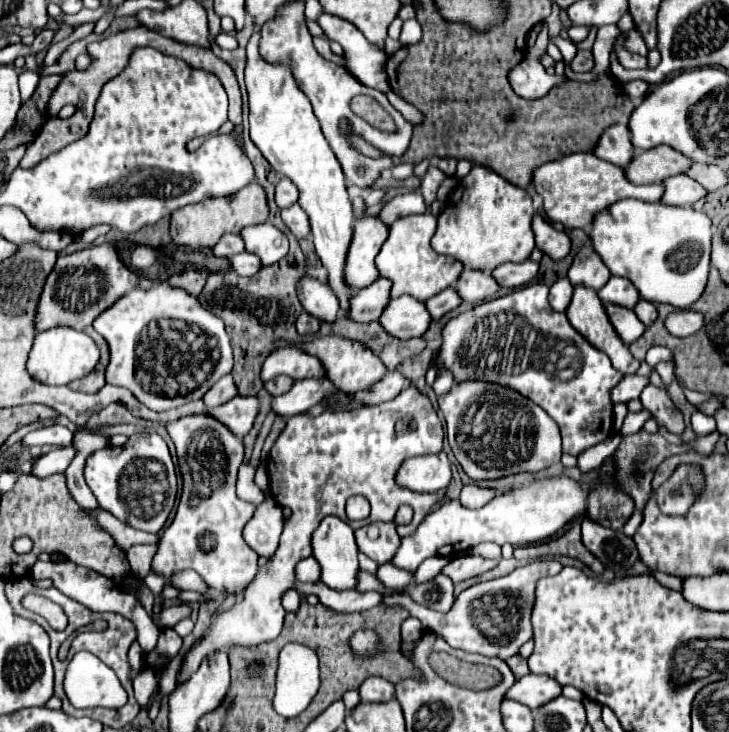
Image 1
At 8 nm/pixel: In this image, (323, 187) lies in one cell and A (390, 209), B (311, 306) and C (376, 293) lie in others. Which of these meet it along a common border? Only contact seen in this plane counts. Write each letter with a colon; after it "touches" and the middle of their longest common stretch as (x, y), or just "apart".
A: apart
B: touches (335, 295)
C: touches (348, 299)

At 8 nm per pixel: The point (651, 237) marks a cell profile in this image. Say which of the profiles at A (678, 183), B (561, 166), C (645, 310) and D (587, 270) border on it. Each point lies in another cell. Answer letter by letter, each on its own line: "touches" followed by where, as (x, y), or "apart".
A: touches (676, 205)
B: touches (617, 201)
C: touches (647, 299)
D: touches (600, 257)

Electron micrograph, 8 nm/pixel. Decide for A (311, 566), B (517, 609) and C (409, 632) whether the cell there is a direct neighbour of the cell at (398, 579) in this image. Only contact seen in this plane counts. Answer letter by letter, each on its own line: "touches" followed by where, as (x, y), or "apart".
A: apart
B: touches (383, 584)
C: apart

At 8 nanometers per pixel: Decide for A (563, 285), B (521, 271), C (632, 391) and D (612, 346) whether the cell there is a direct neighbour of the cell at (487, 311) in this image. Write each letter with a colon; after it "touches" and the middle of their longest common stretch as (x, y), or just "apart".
A: touches (550, 305)
B: touches (522, 286)
C: touches (611, 390)
D: touches (592, 345)

